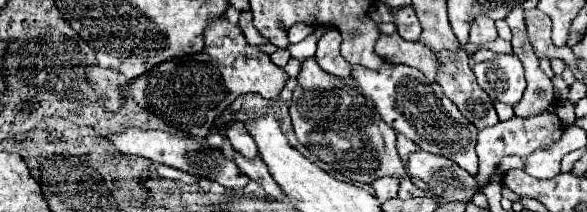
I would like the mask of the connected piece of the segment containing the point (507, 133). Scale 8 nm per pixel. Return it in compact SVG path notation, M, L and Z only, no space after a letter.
M540 113L540 115L534 115L534 117L526 117L526 119L520 119L520 117L512 117L508 121L500 121L498 125L494 127L488 127L488 129L482 129L478 133L478 145L476 145L476 153L480 157L480 171L476 175L476 181L480 185L486 185L490 175L496 171L498 163L502 157L506 155L520 155L520 157L528 157L530 153L534 153L536 149L546 149L548 145L556 143L560 139L560 135L564 133L564 125L560 121L560 117L552 115L552 113Z

